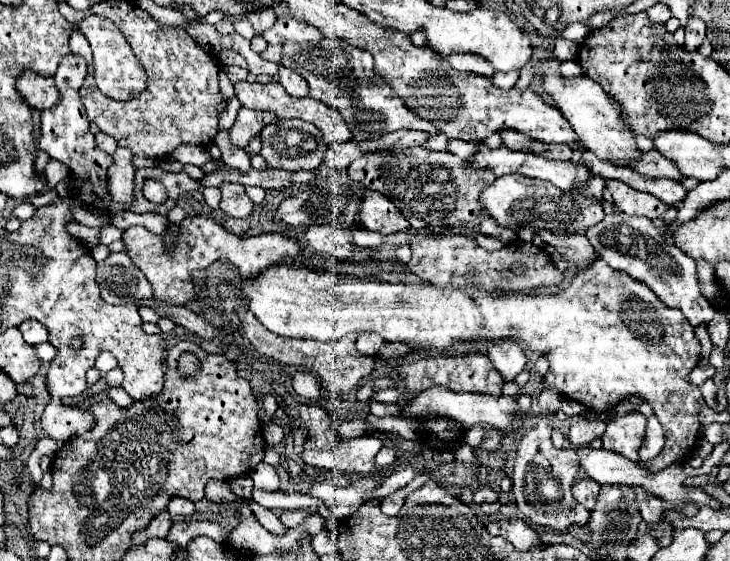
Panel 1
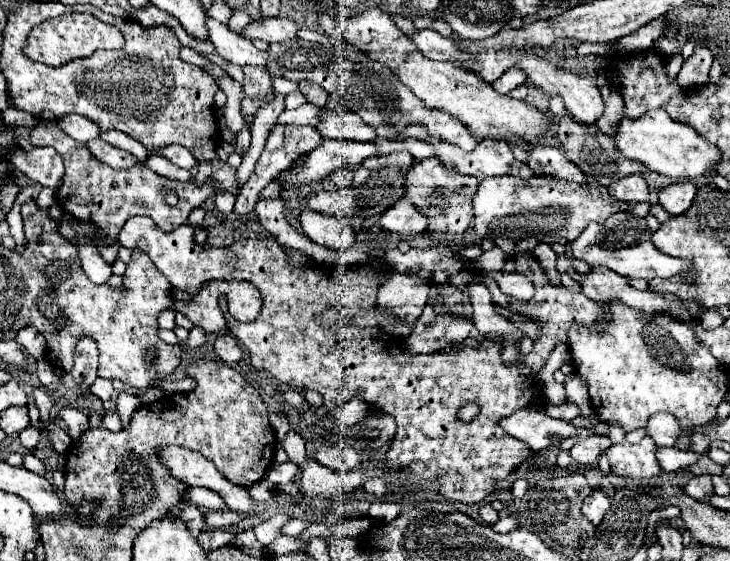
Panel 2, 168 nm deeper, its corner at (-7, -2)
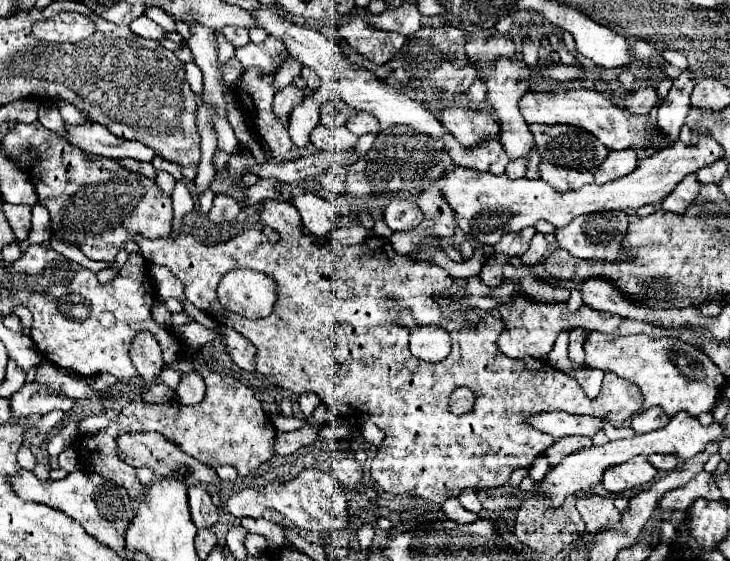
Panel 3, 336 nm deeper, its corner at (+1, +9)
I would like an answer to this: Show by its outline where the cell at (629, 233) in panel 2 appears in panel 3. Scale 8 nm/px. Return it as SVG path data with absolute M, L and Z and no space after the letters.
M592 212L588 216L576 216L570 224L558 228L556 240L560 248L570 252L576 258L582 260L604 260L604 262L616 262L626 260L630 254L624 250L624 236L628 230L628 214L624 212Z

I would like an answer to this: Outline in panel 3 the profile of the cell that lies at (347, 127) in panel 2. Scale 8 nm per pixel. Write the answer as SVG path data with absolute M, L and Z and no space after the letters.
M356 112L348 122L346 122L346 128L356 134L356 136L362 136L362 134L368 134L368 132L374 132L378 134L380 132L380 126L376 124L376 118L368 112Z

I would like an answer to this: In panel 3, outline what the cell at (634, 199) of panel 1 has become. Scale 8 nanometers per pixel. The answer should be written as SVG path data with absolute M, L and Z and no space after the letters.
M628 150L628 152L610 152L608 158L604 160L604 164L600 164L600 168L594 174L594 182L596 184L606 184L612 180L618 180L622 176L628 176L630 172L634 172L638 166L638 156L636 152Z

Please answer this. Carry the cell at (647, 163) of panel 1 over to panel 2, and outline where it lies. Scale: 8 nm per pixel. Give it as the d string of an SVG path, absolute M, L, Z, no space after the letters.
M568 115L558 121L558 143L560 143L560 149L564 149L568 161L576 163L576 167L580 167L580 171L588 177L590 183L598 183L602 187L610 185L616 179L622 179L622 177L630 175L630 173L644 173L646 171L646 167L642 163L624 159L624 155L620 155L620 151L616 151L612 137L600 133L592 125L576 123Z

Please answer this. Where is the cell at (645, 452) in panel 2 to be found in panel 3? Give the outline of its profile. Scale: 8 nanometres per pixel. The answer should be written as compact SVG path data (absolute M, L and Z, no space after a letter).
M634 456L624 464L616 464L612 468L606 468L602 484L608 492L624 492L636 486L642 486L650 480L654 480L656 468L646 460L646 456Z

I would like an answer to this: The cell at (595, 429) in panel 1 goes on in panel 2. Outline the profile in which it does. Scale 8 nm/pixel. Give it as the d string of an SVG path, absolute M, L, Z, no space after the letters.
M590 435L588 439L576 443L570 449L570 457L572 463L576 465L594 465L598 461L598 457L612 445L612 441L608 437L600 437L600 435Z

